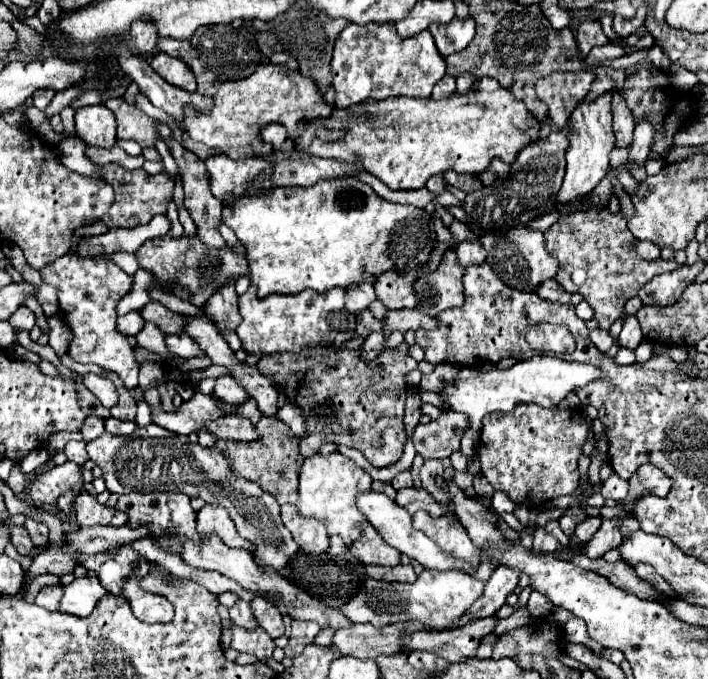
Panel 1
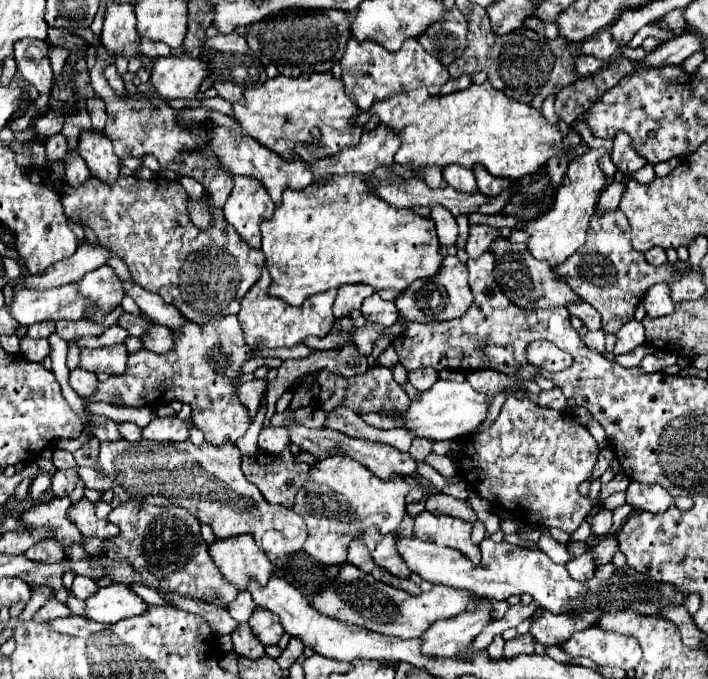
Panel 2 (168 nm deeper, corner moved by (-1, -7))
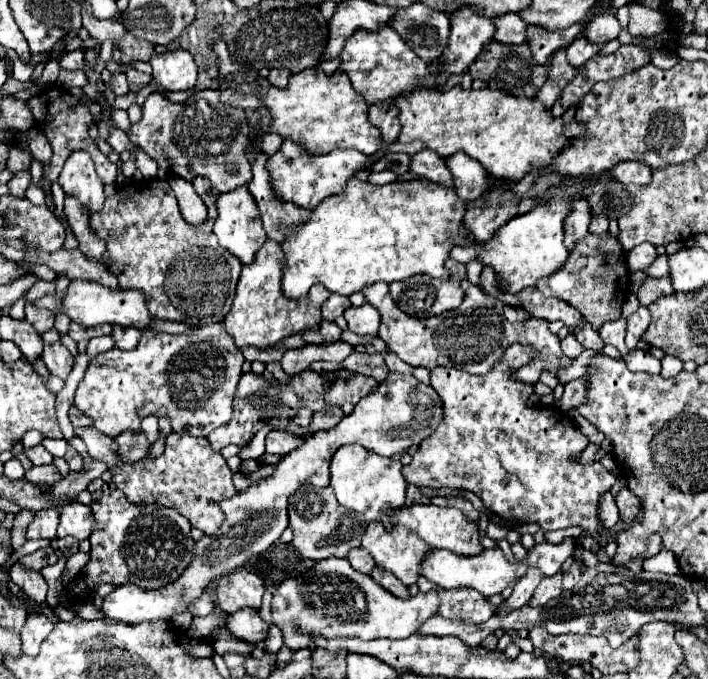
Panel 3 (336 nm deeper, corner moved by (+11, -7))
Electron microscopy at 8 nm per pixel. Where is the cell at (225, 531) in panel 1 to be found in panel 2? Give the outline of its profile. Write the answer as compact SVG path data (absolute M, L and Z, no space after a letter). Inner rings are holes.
M216 538L210 544L208 552L224 578L238 590L246 590L248 578L256 578L264 586L272 576L272 564L264 552L256 548L254 538Z

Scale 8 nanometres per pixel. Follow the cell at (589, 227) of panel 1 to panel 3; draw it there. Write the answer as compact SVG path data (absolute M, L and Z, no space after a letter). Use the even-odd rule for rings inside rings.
M588 234L574 246L568 260L552 276L542 278L540 282L544 280L546 286L536 284L536 290L548 290L550 296L578 308L594 330L598 330L606 320L620 318L620 308L628 296L628 268L624 262L624 252L618 240L610 234Z

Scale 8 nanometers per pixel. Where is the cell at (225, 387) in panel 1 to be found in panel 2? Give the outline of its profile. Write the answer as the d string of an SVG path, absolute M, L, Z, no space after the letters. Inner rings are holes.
M252 380L252 382L246 382L246 384L242 384L242 386L238 388L236 396L238 396L238 400L248 408L250 416L256 414L264 390L266 390L266 380Z

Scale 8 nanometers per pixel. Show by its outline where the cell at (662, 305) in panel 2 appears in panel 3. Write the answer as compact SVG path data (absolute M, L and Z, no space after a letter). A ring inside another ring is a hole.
M640 306L638 312L634 312L630 318L628 318L628 334L626 334L626 344L628 348L636 348L636 344L640 342L642 334L646 332L650 324L650 312L646 306Z

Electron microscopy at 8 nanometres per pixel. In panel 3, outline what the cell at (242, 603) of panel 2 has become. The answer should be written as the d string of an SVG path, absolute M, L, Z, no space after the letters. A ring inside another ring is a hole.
M271 624L268 638L265 640L266 644L266 652L271 654L275 654L280 650L283 646L283 636L281 630L275 625Z

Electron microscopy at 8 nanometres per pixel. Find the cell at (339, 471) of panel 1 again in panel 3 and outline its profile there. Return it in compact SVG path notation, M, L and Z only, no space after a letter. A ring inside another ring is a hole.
M360 444L342 446L332 458L330 474L332 474L330 486L334 488L338 502L344 508L366 514L366 522L378 522L382 518L382 512L388 506L400 508L406 502L408 482L404 482L402 464L392 458L382 458L382 456L366 450Z

